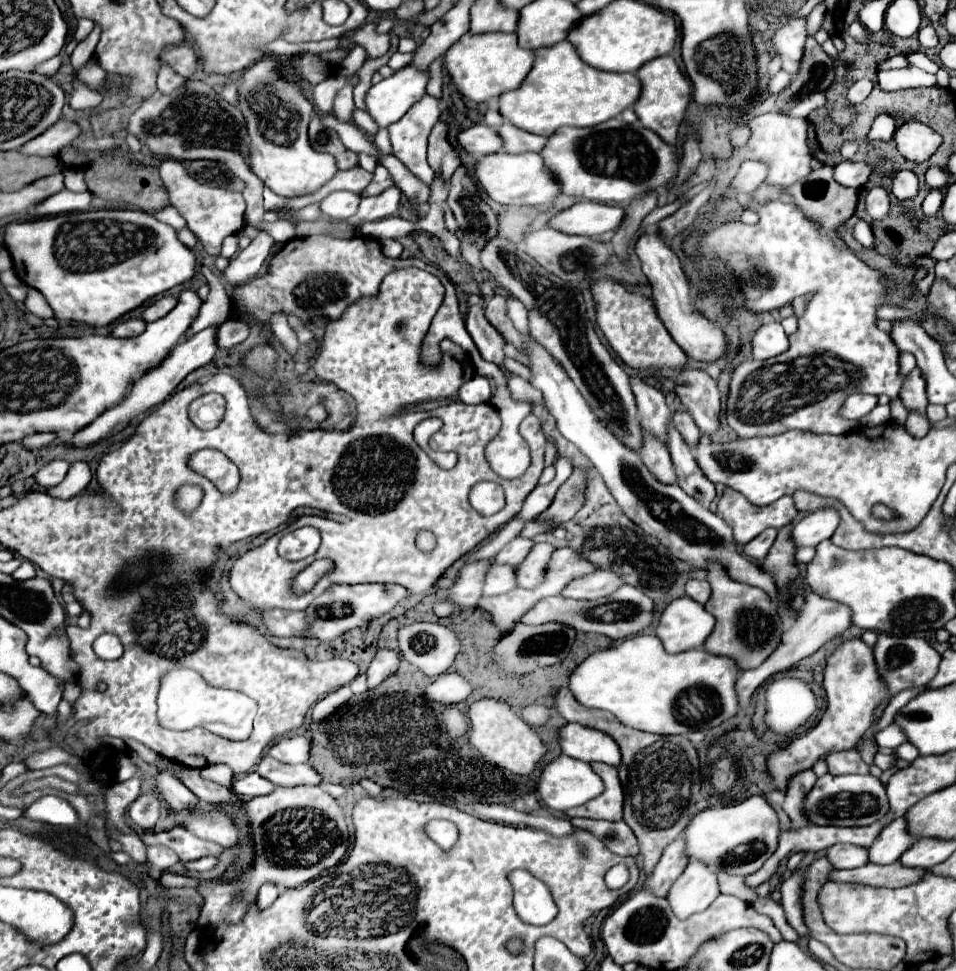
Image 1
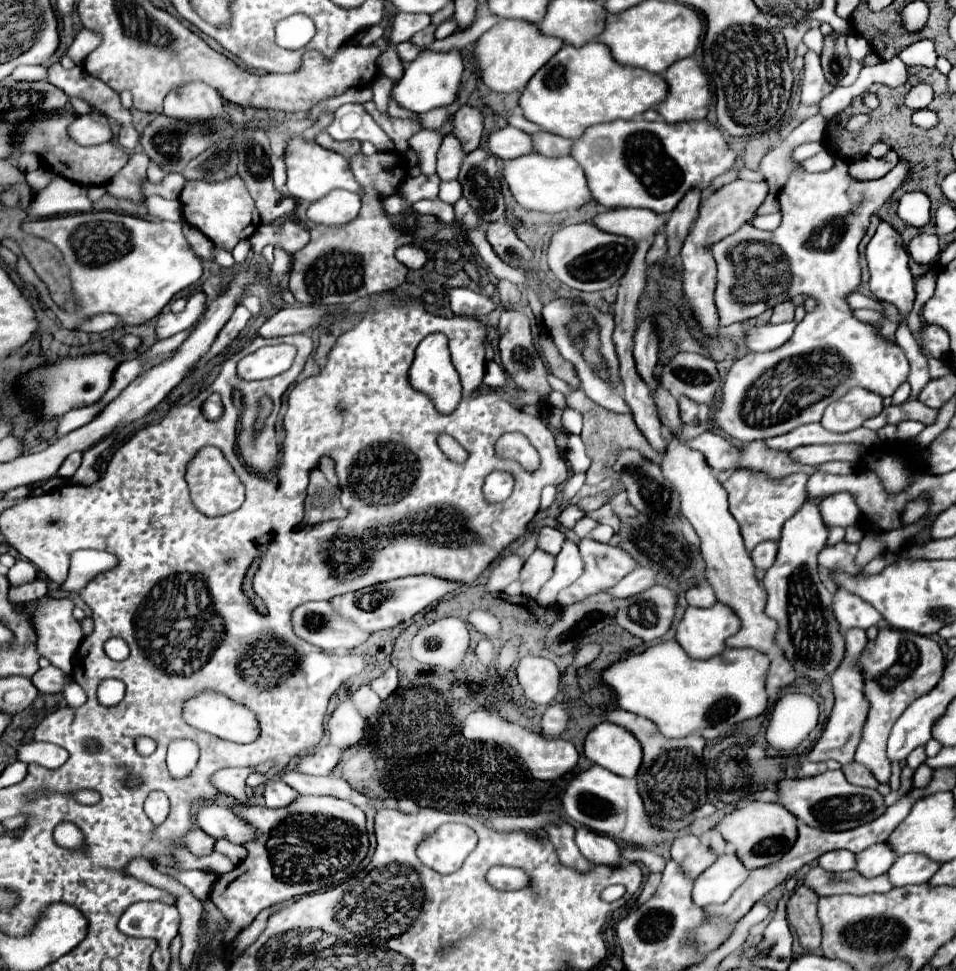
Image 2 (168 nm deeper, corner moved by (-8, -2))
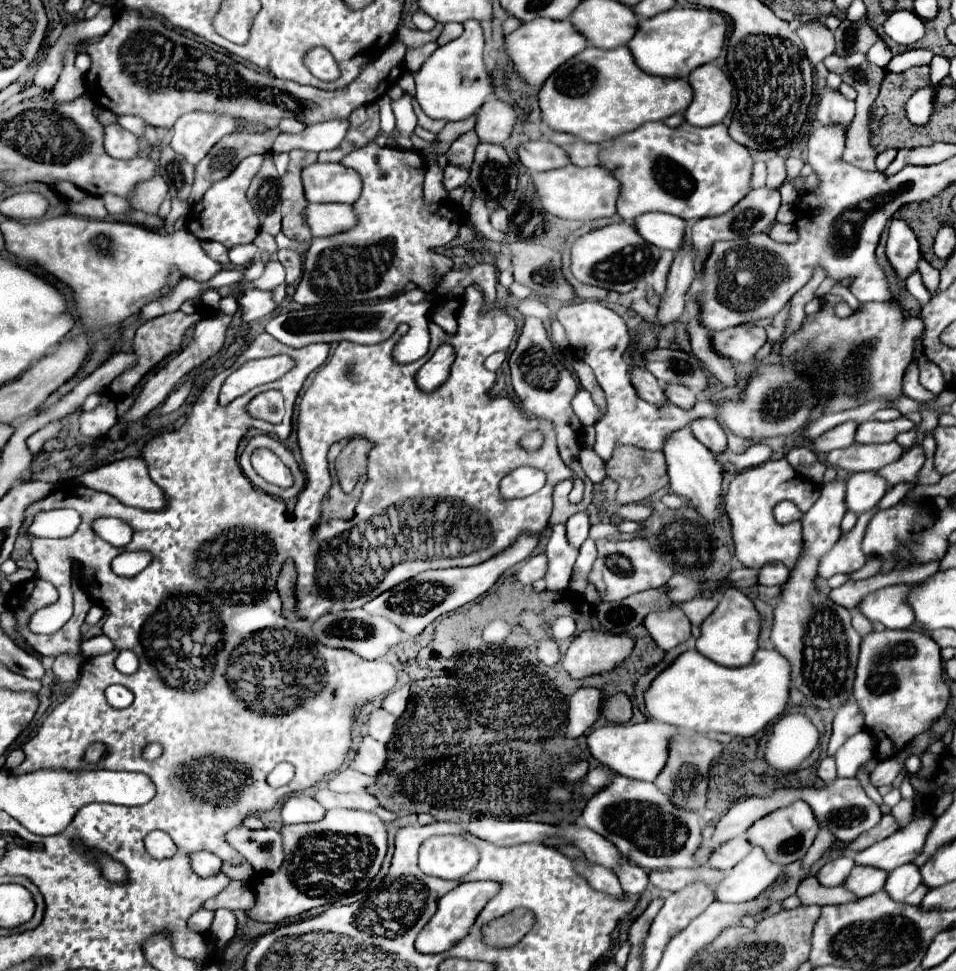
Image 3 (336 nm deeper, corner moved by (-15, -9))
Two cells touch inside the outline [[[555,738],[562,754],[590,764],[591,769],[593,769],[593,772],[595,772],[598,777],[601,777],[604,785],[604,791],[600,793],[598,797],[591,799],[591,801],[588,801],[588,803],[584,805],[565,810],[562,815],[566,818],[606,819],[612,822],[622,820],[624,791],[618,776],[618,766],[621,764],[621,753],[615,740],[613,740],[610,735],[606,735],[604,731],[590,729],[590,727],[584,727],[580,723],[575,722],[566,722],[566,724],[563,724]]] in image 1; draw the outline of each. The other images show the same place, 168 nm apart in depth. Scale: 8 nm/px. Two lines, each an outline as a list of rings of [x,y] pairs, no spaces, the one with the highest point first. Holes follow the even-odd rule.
[[[566,722],[558,730],[556,743],[562,754],[579,759],[585,763],[607,763],[607,765],[619,766],[621,753],[619,746],[610,735],[604,731],[584,727],[580,723]]]
[[[591,762],[590,766],[601,777],[604,791],[584,805],[565,810],[562,815],[566,818],[606,819],[612,822],[622,820],[624,791],[618,776],[618,766],[601,762]]]

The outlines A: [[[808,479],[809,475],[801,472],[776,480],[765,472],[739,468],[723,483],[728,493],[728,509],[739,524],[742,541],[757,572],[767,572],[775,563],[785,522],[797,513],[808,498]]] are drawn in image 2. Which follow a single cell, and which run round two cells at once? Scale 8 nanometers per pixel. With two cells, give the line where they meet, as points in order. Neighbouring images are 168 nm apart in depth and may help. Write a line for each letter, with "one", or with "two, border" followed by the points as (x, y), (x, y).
A: two, border (777, 542), (764, 540), (750, 552)

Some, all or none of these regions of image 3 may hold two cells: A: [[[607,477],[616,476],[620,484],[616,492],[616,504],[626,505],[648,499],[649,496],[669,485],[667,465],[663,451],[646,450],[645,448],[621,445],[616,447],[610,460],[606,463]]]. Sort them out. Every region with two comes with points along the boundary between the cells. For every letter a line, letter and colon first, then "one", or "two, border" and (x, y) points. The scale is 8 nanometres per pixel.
A: one

